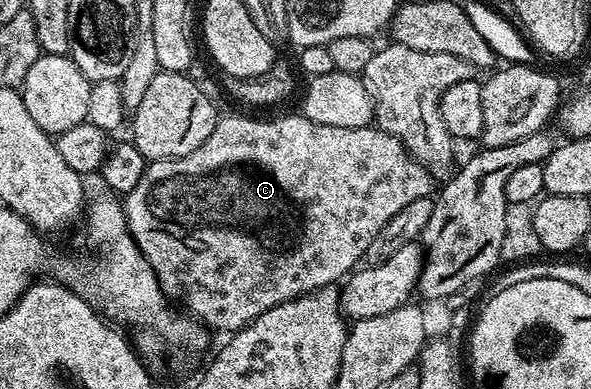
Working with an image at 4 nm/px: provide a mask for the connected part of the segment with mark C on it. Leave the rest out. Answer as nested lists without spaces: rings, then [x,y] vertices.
[[[302,115],[276,117],[273,121],[221,116],[214,131],[210,131],[210,139],[206,139],[206,143],[198,147],[198,151],[190,151],[190,155],[182,155],[169,161],[145,164],[142,179],[138,179],[130,192],[123,194],[122,204],[132,238],[155,271],[156,278],[160,280],[164,296],[173,302],[184,301],[183,308],[209,330],[221,329],[224,335],[231,335],[246,328],[250,322],[258,319],[258,315],[270,311],[270,307],[278,307],[304,293],[324,289],[327,285],[347,278],[365,260],[374,235],[378,235],[378,231],[382,231],[382,227],[386,227],[386,223],[394,219],[394,215],[398,215],[398,211],[402,211],[406,203],[433,196],[431,176],[433,174],[428,166],[421,165],[408,154],[403,141],[384,133],[379,127],[326,127]]]

